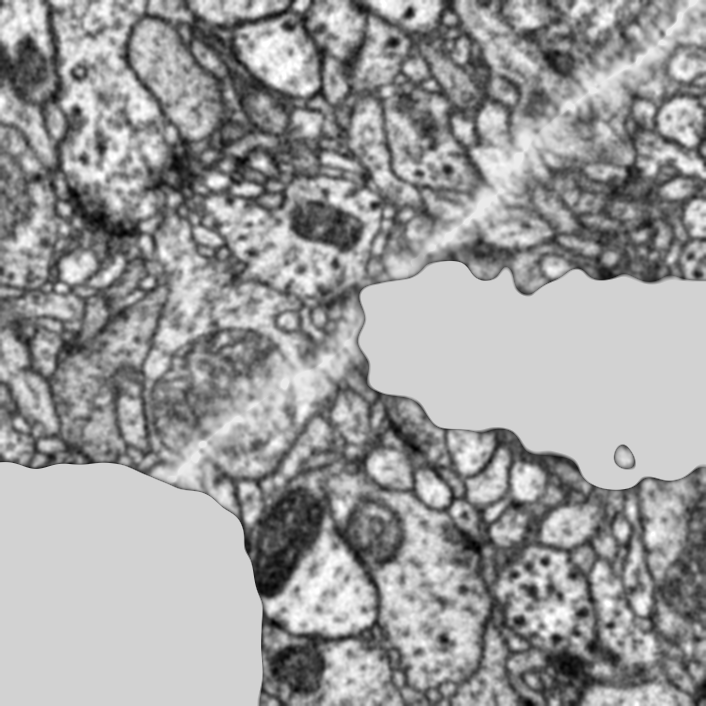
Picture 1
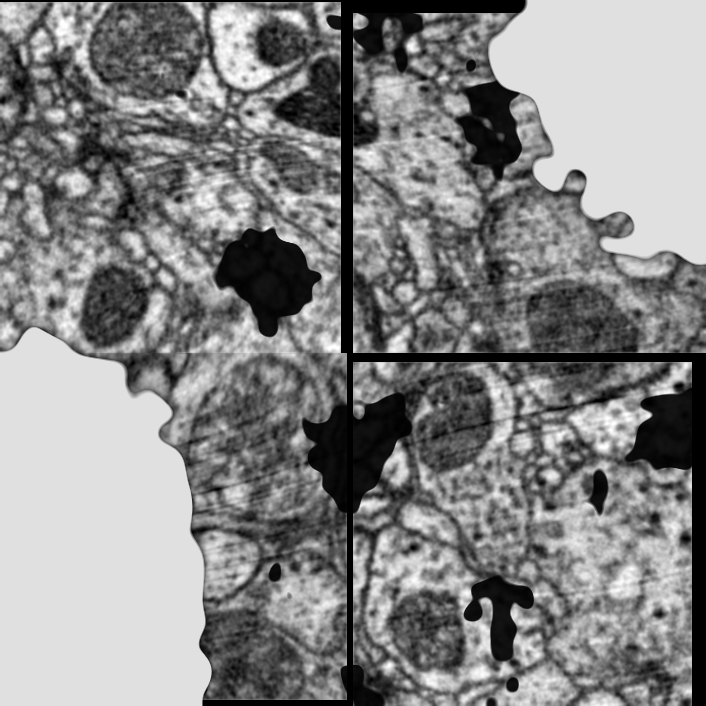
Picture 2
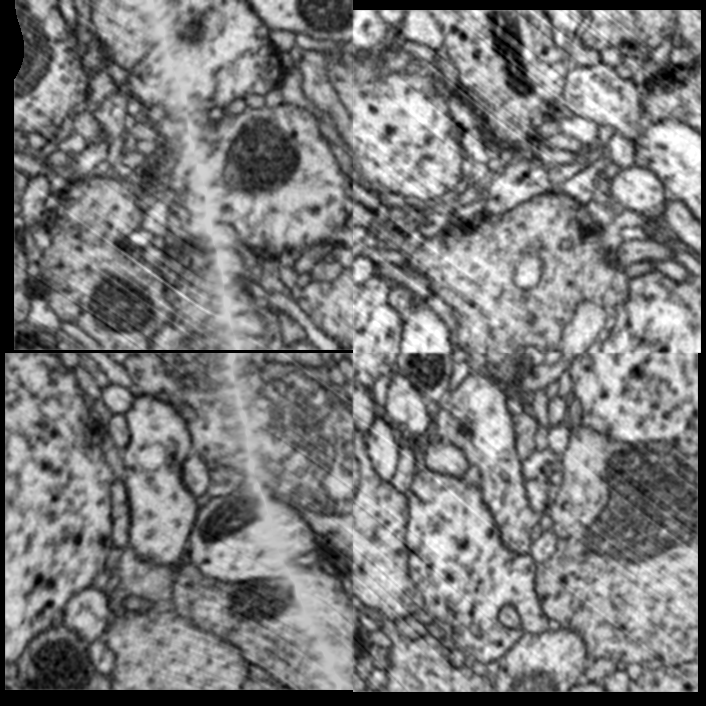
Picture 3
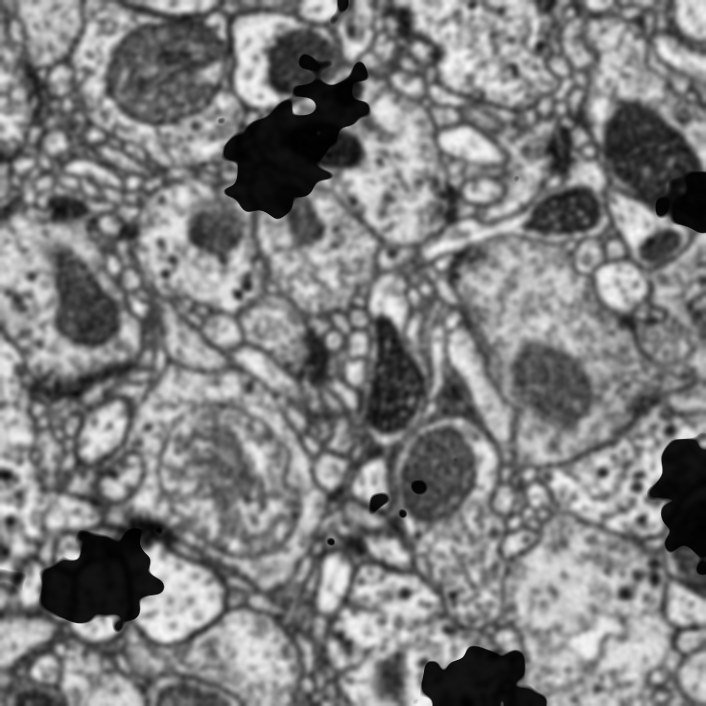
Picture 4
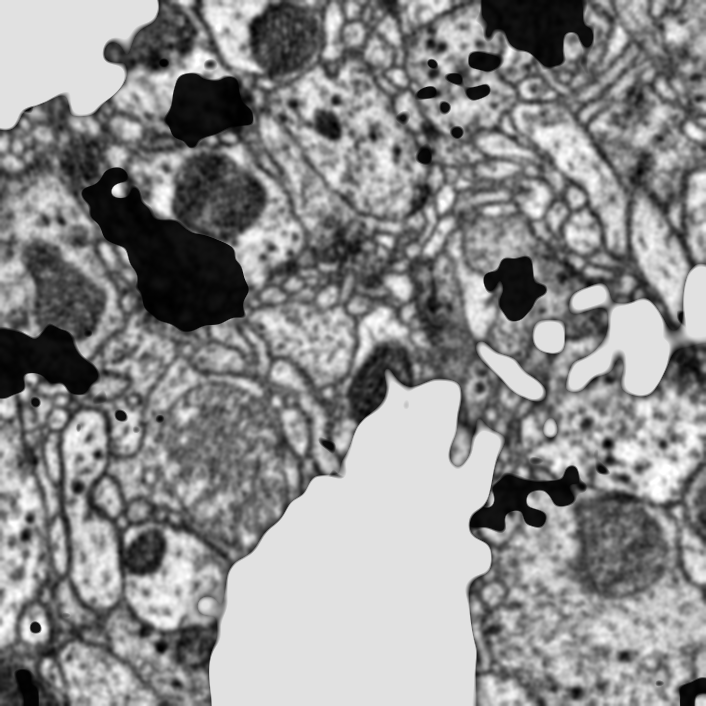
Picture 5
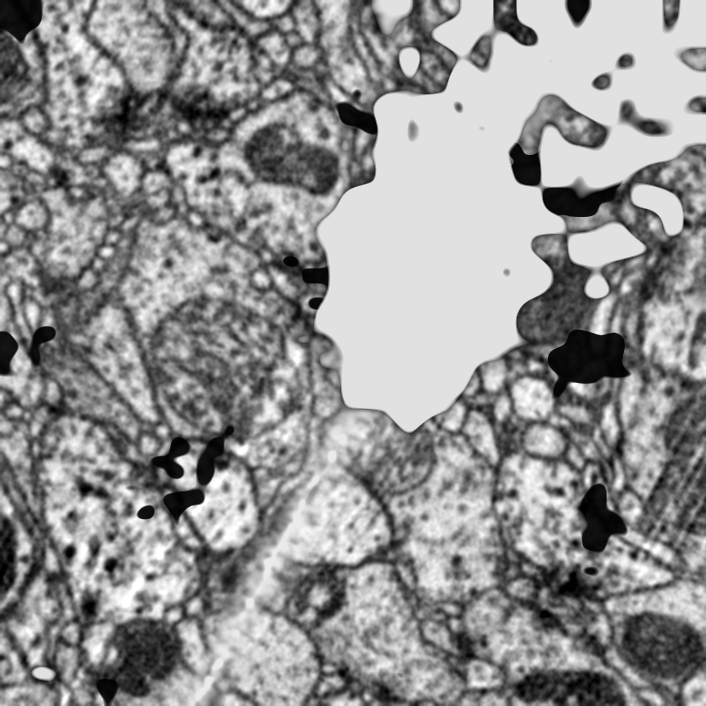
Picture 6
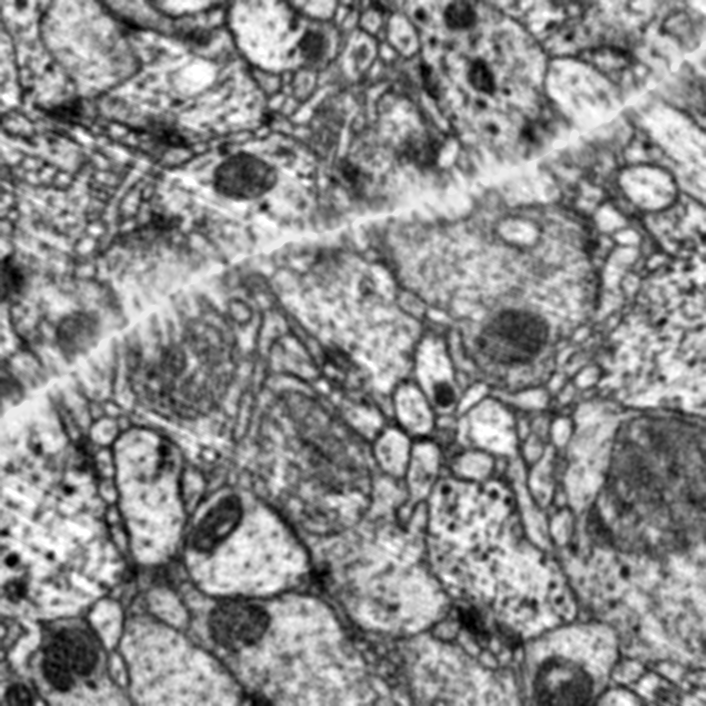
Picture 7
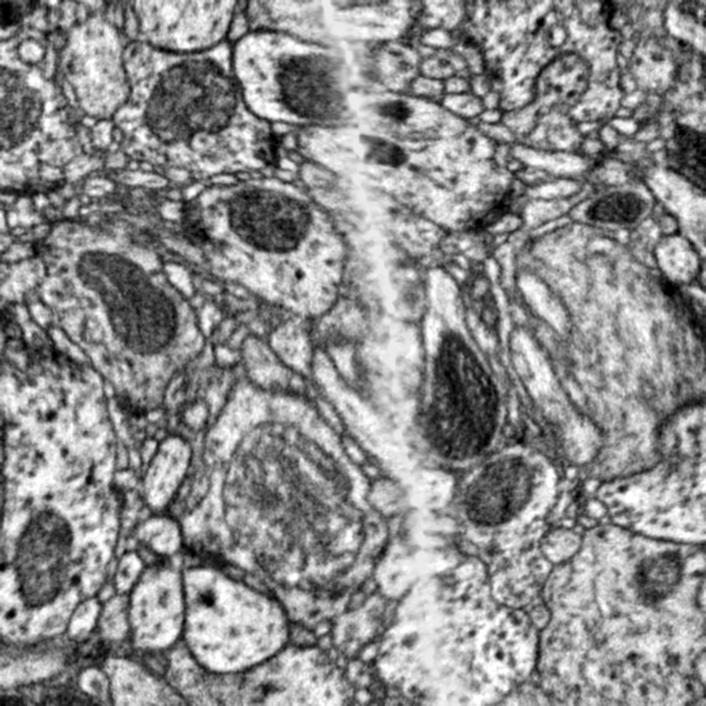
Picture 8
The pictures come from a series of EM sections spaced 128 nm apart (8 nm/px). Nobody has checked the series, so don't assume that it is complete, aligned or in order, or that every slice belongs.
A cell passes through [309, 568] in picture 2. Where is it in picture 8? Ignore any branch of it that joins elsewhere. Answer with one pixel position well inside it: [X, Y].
[306, 703]

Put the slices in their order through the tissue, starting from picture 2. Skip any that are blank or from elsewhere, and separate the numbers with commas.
2, 4, 8, 5, 3, 7, 6, 1

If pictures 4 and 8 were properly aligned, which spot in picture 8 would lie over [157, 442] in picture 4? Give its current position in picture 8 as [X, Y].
[219, 461]

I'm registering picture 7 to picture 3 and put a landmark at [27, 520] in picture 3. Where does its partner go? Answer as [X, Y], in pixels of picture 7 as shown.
[29, 543]

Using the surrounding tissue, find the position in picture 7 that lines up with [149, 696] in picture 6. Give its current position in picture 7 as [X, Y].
[65, 683]

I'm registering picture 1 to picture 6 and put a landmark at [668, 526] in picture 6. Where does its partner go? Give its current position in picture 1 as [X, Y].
[671, 623]

